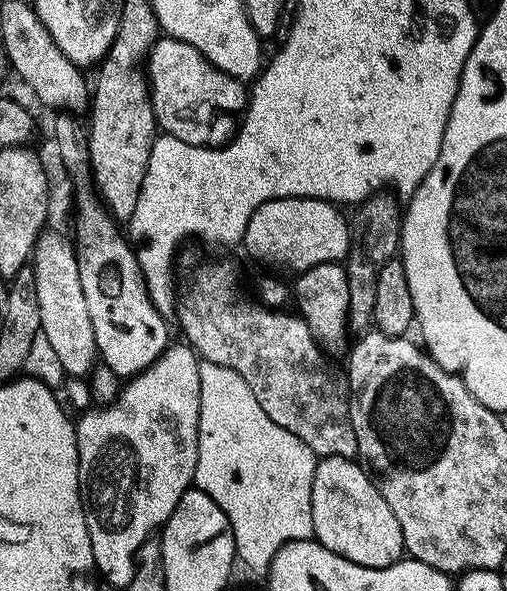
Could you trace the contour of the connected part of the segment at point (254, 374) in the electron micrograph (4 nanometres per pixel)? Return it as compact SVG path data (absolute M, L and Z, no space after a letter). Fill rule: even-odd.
M210 262L194 274L186 295L181 295L176 306L176 318L186 333L185 341L193 346L194 353L202 362L211 362L217 366L236 372L252 388L256 400L268 412L272 424L280 424L292 436L304 440L308 448L319 459L342 457L357 459L358 437L356 428L352 428L352 408L350 407L350 380L336 367L330 366L331 359L323 353L301 316L286 314L282 310L269 310L266 305L253 306L248 299L242 298L242 286L234 275L234 266L230 262Z

